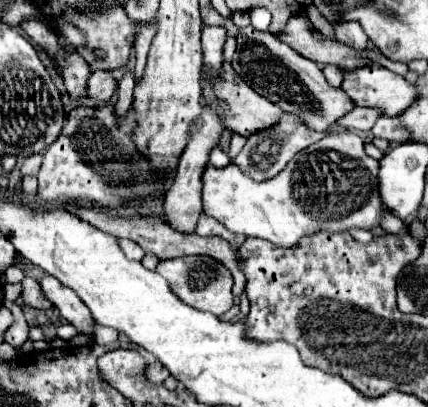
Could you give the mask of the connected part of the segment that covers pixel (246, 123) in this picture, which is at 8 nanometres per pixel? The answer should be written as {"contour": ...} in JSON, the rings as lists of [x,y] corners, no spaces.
{"contour":[[[224,61],[224,69],[220,71],[220,79],[216,77],[216,85],[212,85],[212,89],[208,89],[208,85],[202,85],[202,93],[204,93],[204,101],[208,105],[218,105],[218,101],[226,103],[226,109],[220,111],[220,119],[222,125],[242,137],[248,137],[256,131],[266,129],[268,125],[274,125],[280,119],[282,109],[278,105],[274,105],[272,101],[268,101],[266,97],[260,97],[254,93],[254,89],[250,89],[232,69],[232,65],[228,61]]]}

